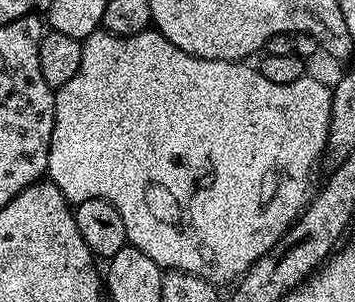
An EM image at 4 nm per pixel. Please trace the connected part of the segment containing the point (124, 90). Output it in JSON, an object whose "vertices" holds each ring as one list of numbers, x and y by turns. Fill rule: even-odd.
{"vertices":[[102,29,93,35,89,35,82,42,81,60,79,61,79,70,75,72,75,77,71,77,71,81,67,81,67,85,58,87,55,91,55,117,53,118,53,136,49,146,48,182,55,184,70,204,76,205,88,199,102,199,111,205,115,205,115,209,119,209,119,217,123,217,123,229,127,229,129,243,138,247,143,253,147,253,147,257,151,257,151,261,155,261,162,269,186,271,195,277,203,277,214,285,229,282,232,284,234,281,240,280,241,276,247,273,247,269,252,263,259,261,259,257,270,254,276,248,277,242,285,236,287,229,293,226,301,212,308,206,311,198,309,186,313,183,313,166,317,162,321,163,323,156,326,154,329,122,331,121,331,101,333,100,333,93,328,82,326,84,320,83,317,79,306,77,299,81,291,81,291,85,275,85,275,81,267,81,267,77,263,77,260,69,256,66,248,67,249,65,245,61,232,63,218,59,200,59,191,53,183,53,183,49,179,49,179,45,171,45,171,41,167,41,167,37,163,37,155,29,144,31,138,35,112,35,110,31]]}

